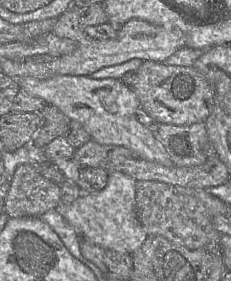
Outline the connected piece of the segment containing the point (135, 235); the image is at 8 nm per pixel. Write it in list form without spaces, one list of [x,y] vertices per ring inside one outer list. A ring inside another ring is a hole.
[[[107,171],[107,172],[108,172],[108,181],[107,181],[107,185],[105,186],[105,188],[103,190],[98,191],[98,192],[93,192],[93,193],[82,193],[79,198],[77,198],[73,203],[68,204],[68,205],[62,205],[61,198],[60,198],[60,206],[58,208],[58,211],[59,211],[59,213],[62,214],[65,221],[69,225],[72,226],[72,228],[75,230],[75,232],[78,234],[78,236],[80,238],[84,238],[84,239],[100,246],[104,250],[112,249],[112,250],[120,251],[123,253],[128,253],[131,255],[134,251],[136,251],[143,244],[145,239],[148,237],[148,234],[144,230],[143,226],[141,225],[141,223],[137,217],[137,213],[136,213],[136,199],[135,199],[135,197],[136,197],[136,180],[134,180],[133,178],[131,178],[119,171]]]

